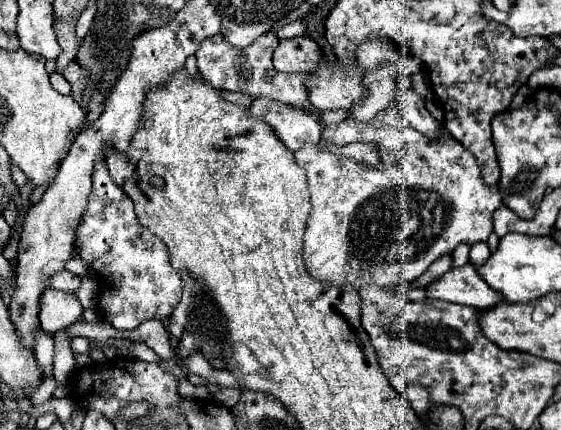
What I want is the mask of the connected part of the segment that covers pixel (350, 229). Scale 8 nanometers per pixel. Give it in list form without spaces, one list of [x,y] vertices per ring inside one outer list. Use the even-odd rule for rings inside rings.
[[[397,103],[379,111],[369,123],[359,123],[353,117],[337,125],[323,129],[323,139],[345,145],[355,141],[377,143],[381,163],[377,167],[359,165],[347,157],[321,149],[319,145],[301,147],[295,151],[295,161],[307,173],[311,193],[311,215],[305,231],[303,261],[311,277],[323,283],[351,285],[353,289],[377,285],[389,289],[395,283],[411,283],[433,261],[443,255],[451,255],[457,245],[475,245],[487,241],[493,231],[493,213],[503,207],[499,187],[489,187],[481,179],[481,171],[473,155],[465,151],[451,135],[429,139],[419,131],[413,131],[405,119],[401,119]]]

